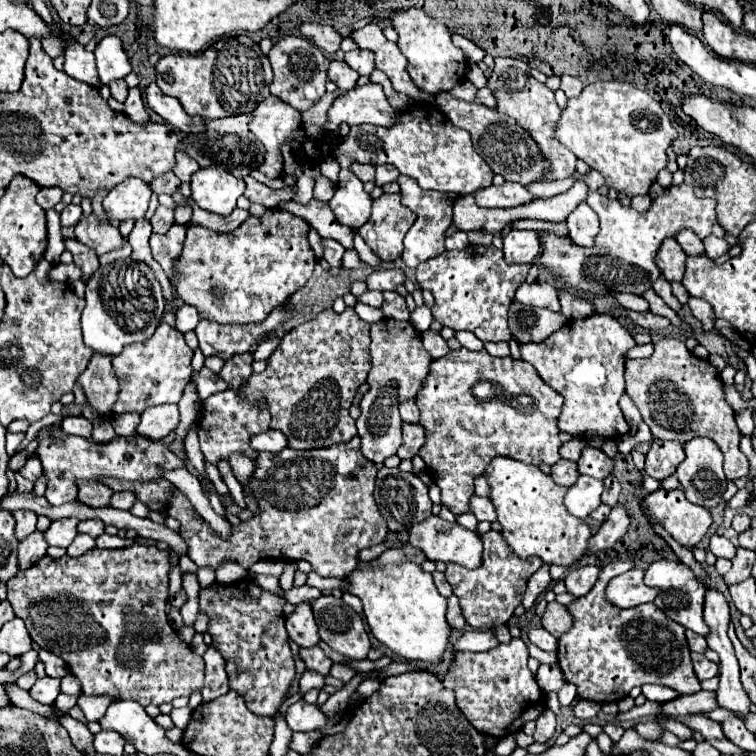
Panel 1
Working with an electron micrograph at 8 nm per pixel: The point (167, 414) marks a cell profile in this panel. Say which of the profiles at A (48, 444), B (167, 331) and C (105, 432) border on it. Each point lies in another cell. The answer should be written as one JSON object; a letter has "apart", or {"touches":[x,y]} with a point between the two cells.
{"A":{"touches":[153,439]},"B":{"touches":[158,405]},"C":"apart"}

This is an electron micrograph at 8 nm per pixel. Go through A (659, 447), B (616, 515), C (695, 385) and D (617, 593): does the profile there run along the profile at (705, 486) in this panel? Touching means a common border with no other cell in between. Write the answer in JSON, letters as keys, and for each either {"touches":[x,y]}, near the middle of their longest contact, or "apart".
{"A":{"touches":[683,460]},"B":"apart","C":{"touches":[717,447]},"D":"apart"}

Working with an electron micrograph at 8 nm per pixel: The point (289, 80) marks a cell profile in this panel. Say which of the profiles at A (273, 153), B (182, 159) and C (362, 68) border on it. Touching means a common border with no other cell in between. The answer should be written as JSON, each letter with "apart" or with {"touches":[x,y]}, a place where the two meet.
{"A":{"touches":[286,103]},"B":"apart","C":"apart"}

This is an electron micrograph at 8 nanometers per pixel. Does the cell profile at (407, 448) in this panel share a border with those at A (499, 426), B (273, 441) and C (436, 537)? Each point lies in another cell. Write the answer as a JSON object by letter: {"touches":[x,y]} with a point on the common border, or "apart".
{"A":{"touches":[426,436]},"B":"apart","C":"apart"}

